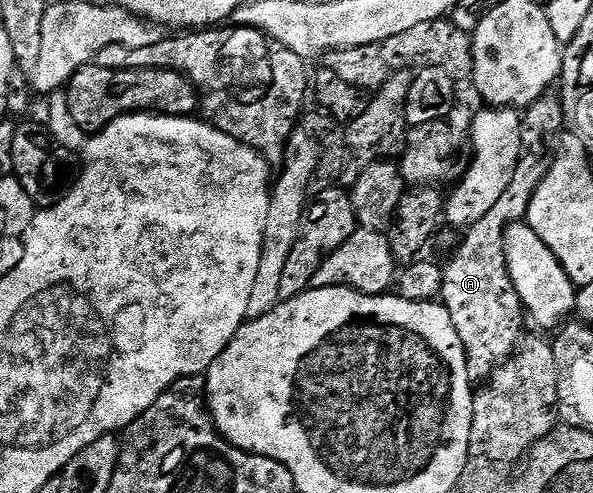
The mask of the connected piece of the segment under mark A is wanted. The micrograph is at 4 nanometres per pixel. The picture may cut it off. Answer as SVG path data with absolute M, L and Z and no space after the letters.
M548 92L532 106L526 107L525 113L522 115L523 156L517 164L517 172L513 172L513 180L509 184L505 196L501 196L501 200L497 200L497 204L493 204L493 208L489 212L485 212L485 216L481 220L477 220L477 224L466 227L464 234L467 235L464 236L459 251L452 256L451 263L443 266L441 305L449 311L455 327L463 336L467 347L467 366L472 372L496 370L520 349L521 343L524 341L522 338L525 309L506 264L505 234L507 226L526 219L527 209L530 207L539 185L542 184L543 178L551 171L551 164L559 149L559 140L565 133L565 127L563 127L563 122L565 126L565 106L556 95L556 99L553 95L554 93Z

